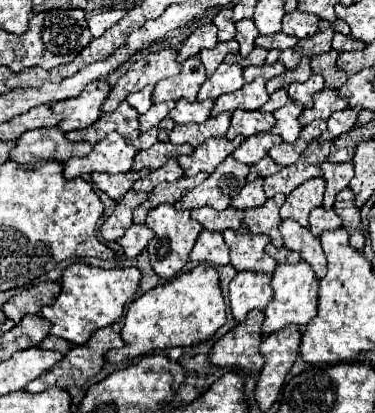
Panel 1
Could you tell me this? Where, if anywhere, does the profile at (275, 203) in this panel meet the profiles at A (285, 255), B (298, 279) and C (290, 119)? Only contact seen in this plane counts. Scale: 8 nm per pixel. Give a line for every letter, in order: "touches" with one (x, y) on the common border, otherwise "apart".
A: touches (275, 245)
B: apart
C: apart

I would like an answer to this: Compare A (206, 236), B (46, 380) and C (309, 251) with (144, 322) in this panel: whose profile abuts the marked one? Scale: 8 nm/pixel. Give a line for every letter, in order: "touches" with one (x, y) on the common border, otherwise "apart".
A: touches (208, 264)
B: touches (116, 347)
C: apart

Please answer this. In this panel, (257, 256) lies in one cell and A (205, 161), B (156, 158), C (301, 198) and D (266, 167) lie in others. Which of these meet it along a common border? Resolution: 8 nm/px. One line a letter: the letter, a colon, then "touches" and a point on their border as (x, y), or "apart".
A: apart
B: apart
C: apart
D: apart

